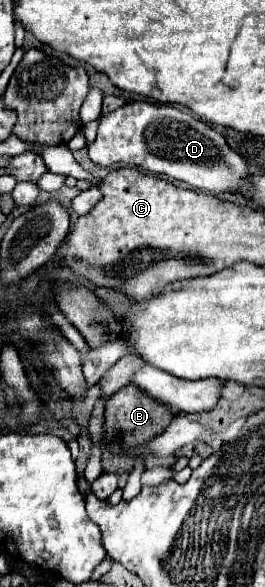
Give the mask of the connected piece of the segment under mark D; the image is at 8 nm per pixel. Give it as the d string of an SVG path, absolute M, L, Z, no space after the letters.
M129 102L115 112L103 114L101 124L99 118L87 124L83 134L89 144L89 158L97 166L113 166L119 162L135 164L153 174L165 176L169 180L181 180L193 188L209 190L213 194L237 192L237 182L249 174L243 158L227 146L219 132L215 132L203 120L197 120L193 114L171 106Z

